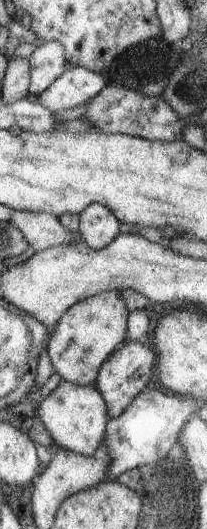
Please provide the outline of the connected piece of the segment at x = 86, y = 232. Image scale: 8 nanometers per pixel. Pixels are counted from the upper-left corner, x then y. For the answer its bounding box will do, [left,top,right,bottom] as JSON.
[78,204,119,250]

